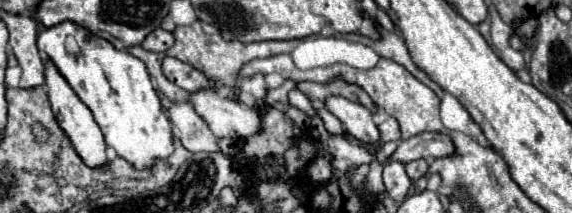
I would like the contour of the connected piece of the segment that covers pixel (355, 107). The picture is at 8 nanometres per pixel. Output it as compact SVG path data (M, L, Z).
M329 95L325 99L325 107L327 111L331 111L341 123L343 129L357 137L363 143L375 143L379 139L379 129L371 119L371 113L365 105L349 101L341 95Z

